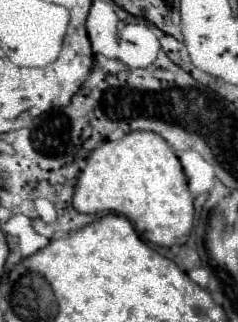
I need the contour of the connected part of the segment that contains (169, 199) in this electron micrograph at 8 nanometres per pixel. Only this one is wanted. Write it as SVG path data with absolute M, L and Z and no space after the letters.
M129 132L119 140L107 140L99 148L91 152L87 158L87 166L83 168L75 196L75 210L83 214L99 214L99 212L115 212L129 218L139 232L139 236L157 246L173 246L185 244L193 226L193 196L187 188L187 178L183 174L183 166L171 146L155 132Z

